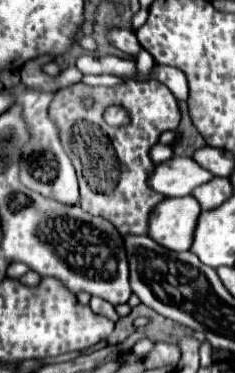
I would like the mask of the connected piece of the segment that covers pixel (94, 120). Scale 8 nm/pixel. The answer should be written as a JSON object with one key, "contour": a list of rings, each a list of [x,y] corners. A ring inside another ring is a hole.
{"contour":[[[126,80],[112,88],[72,84],[54,94],[48,116],[52,122],[56,122],[64,152],[70,156],[76,168],[80,184],[80,208],[92,216],[112,222],[120,234],[146,234],[150,210],[164,200],[162,194],[156,194],[146,184],[146,178],[154,170],[148,150],[158,142],[162,132],[176,130],[180,122],[180,110],[170,90],[158,80]],[[88,96],[94,100],[92,110],[82,106],[84,98]],[[110,102],[120,102],[130,112],[132,122],[128,126],[112,128],[104,122],[102,112]]]}

